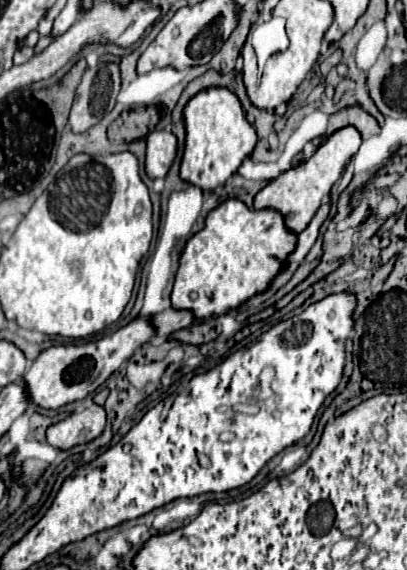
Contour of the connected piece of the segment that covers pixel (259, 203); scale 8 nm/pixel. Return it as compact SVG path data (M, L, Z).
M345 125L341 129L337 129L335 133L331 133L329 137L323 139L323 145L319 145L319 149L315 149L315 153L307 159L301 161L295 169L283 171L279 177L275 177L273 181L269 181L253 199L253 207L255 209L277 209L283 213L285 223L291 231L301 233L311 217L315 215L315 211L319 209L319 205L323 203L323 199L329 197L331 187L339 181L345 165L351 161L351 157L357 153L359 145L361 145L361 133L353 127L353 125Z

